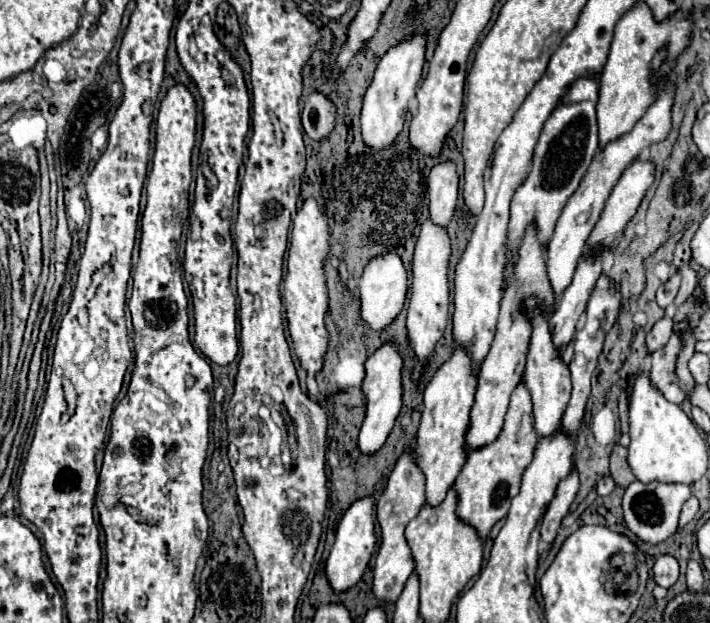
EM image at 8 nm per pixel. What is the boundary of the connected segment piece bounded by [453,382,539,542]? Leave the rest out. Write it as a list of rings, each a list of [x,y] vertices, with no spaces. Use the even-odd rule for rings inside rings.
[[[523,382],[513,390],[511,404],[505,414],[505,426],[499,438],[467,456],[465,466],[461,468],[453,490],[457,494],[457,516],[475,528],[479,538],[485,542],[489,530],[507,514],[509,502],[519,492],[521,474],[533,458],[533,448],[539,436],[535,430],[535,422],[531,416],[531,396]]]

